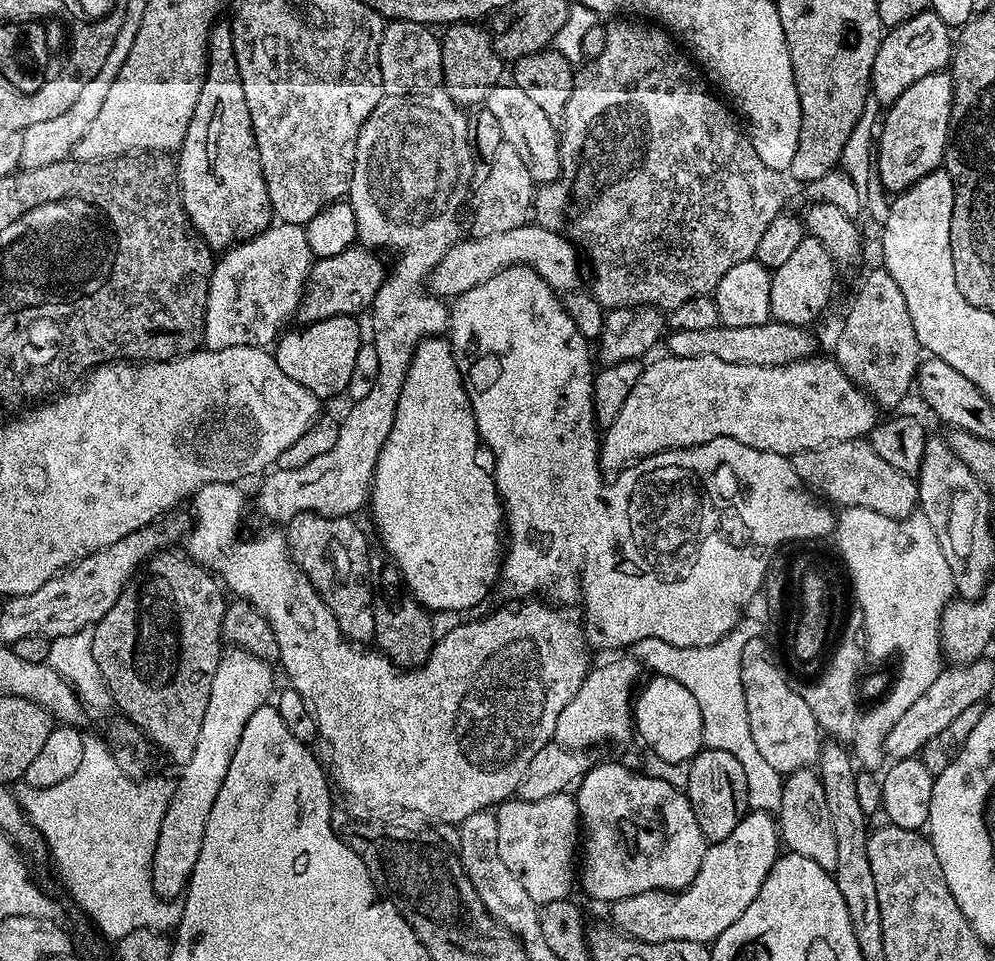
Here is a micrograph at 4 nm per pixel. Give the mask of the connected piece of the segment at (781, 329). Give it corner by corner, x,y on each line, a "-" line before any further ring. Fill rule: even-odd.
769,322
762,326
730,326
725,328
723,326
715,328
714,330
678,330
677,332
669,331
666,336
666,344
668,340
667,351
673,356
681,356
682,358
698,358
699,356
709,356
710,358
722,358
724,362
734,362
735,364
741,364
742,366
786,366
787,364
793,364
799,360
810,360
817,355
816,352
816,340
811,336
807,327
799,328
793,324
778,324
775,322

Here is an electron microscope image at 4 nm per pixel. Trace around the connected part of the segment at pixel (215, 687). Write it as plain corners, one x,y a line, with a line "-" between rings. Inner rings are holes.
232,646
221,655
218,670
214,670
214,682
210,682
210,699
206,701
206,715
202,717
198,743
194,745
190,762
179,769
180,781
172,784
172,797
166,806
166,814
162,814
162,830
158,830
158,846
154,846
152,889
165,901
175,901
187,889
194,862
198,862
198,854
202,850
202,834
206,834
210,809
214,807
214,798
218,798
218,790
222,790
222,782
226,778
226,770
230,770
242,730
246,730
250,717
273,699
272,668
268,663
265,657

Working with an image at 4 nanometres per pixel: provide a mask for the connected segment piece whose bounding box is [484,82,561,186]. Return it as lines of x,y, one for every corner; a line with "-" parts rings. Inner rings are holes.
510,82
496,85
484,103
485,109
494,115
502,129
506,144
514,147
521,155
526,170
530,173
533,183
543,186
560,176
560,146
559,131
555,121
546,112
536,105
522,88

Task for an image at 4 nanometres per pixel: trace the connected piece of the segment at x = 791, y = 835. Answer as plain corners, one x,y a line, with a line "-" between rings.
811,767
799,768
796,772
789,772
783,777
782,802
778,813
778,827
783,847
794,854
802,854
802,858
810,858
818,862
826,871
832,872
838,863
836,843
834,843
834,829
830,823
830,813
826,806
826,790
822,790
819,775

